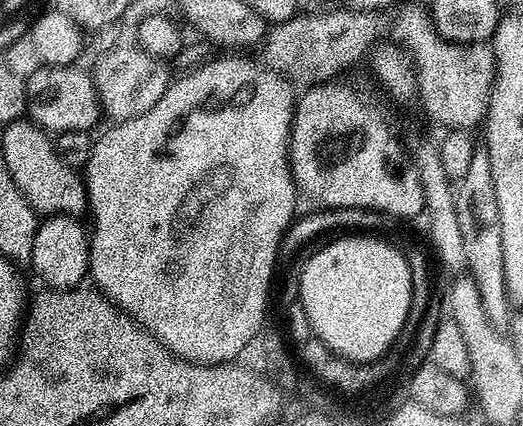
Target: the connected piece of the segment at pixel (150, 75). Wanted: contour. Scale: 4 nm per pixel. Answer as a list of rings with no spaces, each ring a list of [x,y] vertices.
[[[121,46],[107,51],[98,58],[94,68],[91,68],[102,111],[115,122],[147,114],[147,110],[151,110],[151,106],[155,106],[155,102],[163,98],[171,83],[171,75],[161,65],[164,63],[160,59],[150,56],[140,46],[132,47]]]

